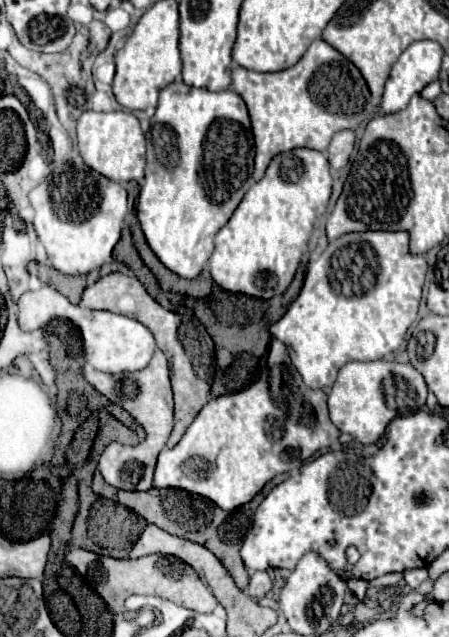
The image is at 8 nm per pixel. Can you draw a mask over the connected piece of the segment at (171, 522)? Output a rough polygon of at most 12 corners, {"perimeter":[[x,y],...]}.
{"perimeter":[[94,472],[92,490],[174,536],[206,546],[236,586],[250,518],[176,488],[126,492]]}

